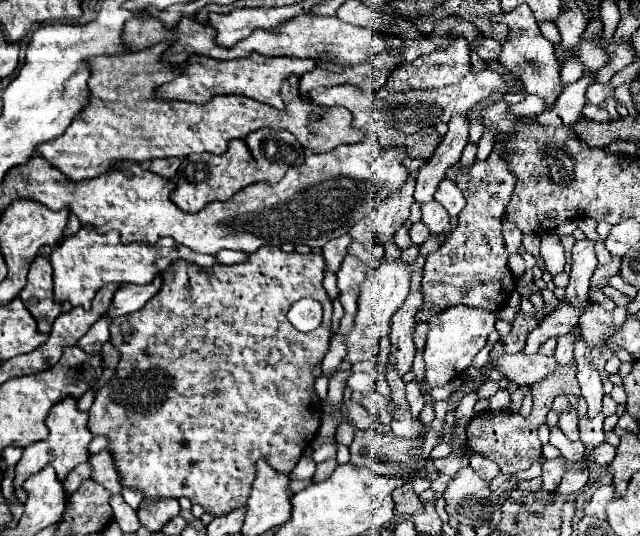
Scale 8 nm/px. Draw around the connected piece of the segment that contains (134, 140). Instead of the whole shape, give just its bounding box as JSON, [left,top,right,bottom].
[37,43,365,181]

